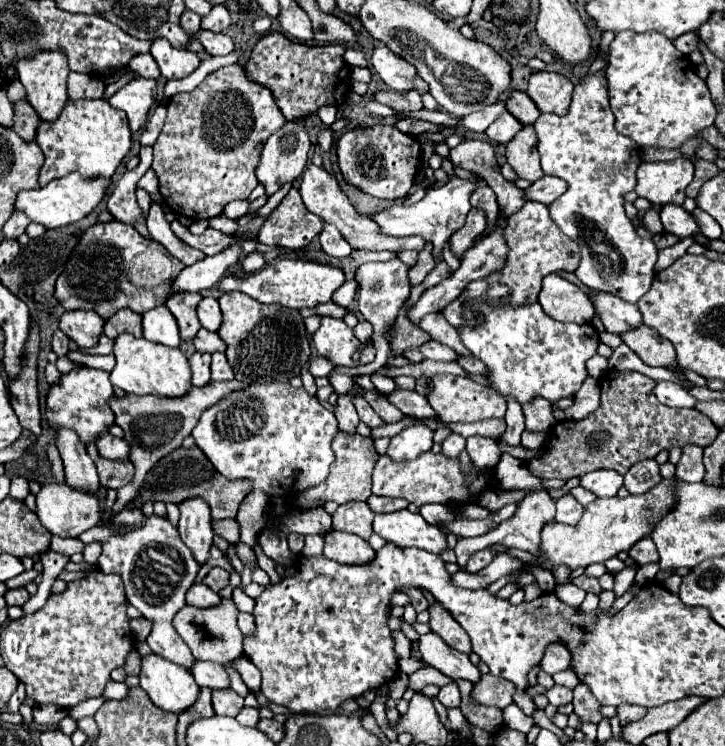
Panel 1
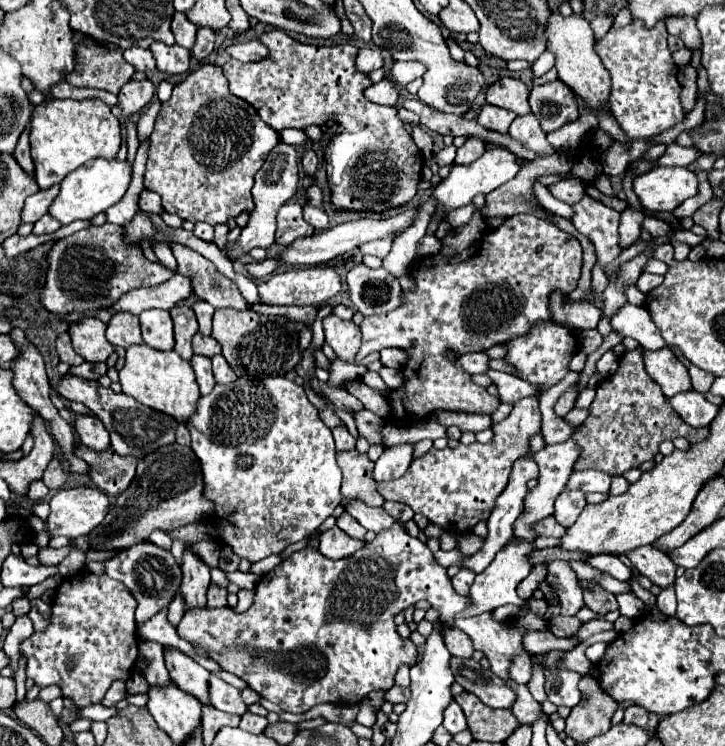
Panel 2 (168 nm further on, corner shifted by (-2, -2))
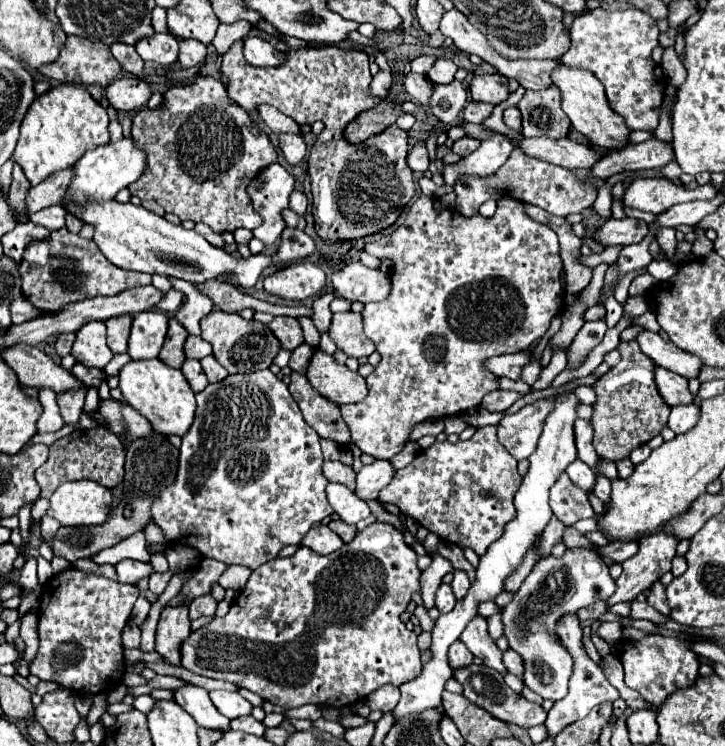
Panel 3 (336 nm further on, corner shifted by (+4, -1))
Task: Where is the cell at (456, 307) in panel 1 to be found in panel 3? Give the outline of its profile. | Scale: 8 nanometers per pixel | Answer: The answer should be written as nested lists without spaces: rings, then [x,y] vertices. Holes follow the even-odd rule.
[[[419,195],[409,211],[405,221],[391,233],[391,235],[377,235],[375,239],[365,243],[365,251],[371,255],[377,255],[379,259],[387,257],[391,259],[393,265],[393,289],[389,293],[389,297],[381,303],[369,303],[365,305],[361,317],[363,317],[363,327],[365,327],[365,335],[375,343],[377,351],[381,353],[381,363],[375,367],[375,371],[367,377],[367,389],[369,395],[365,397],[365,401],[355,403],[355,405],[341,405],[341,415],[343,421],[347,423],[347,427],[351,429],[351,439],[357,443],[357,447],[363,453],[369,453],[375,459],[391,459],[393,455],[397,455],[403,445],[409,439],[409,433],[413,429],[415,423],[425,421],[425,419],[443,419],[449,415],[459,415],[467,409],[479,407],[481,399],[497,389],[497,379],[493,373],[483,369],[483,359],[493,357],[493,355],[503,355],[503,353],[515,353],[521,351],[525,347],[529,347],[531,343],[539,341],[549,325],[551,319],[563,309],[565,303],[565,289],[563,289],[563,281],[561,281],[561,257],[559,257],[559,237],[553,229],[549,229],[547,225],[535,223],[531,217],[525,215],[525,211],[521,209],[519,201],[515,199],[499,199],[497,201],[497,213],[493,217],[481,217],[481,215],[473,215],[469,219],[465,219],[463,215],[459,215],[455,209],[443,209],[441,213],[437,213],[433,209],[433,201],[427,195]]]

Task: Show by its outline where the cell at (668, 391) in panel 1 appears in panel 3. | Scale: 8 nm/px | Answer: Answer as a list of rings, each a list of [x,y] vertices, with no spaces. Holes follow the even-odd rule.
[[[685,403],[685,405],[675,405],[671,407],[671,415],[669,415],[669,427],[677,433],[683,435],[689,429],[695,427],[695,423],[701,417],[701,407],[697,403]]]

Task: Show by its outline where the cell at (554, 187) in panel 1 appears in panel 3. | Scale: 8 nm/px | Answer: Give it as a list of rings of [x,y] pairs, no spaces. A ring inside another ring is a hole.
[[[651,137],[645,143],[637,143],[637,145],[627,145],[621,151],[613,151],[605,157],[601,157],[601,161],[597,161],[591,169],[587,179],[589,181],[603,181],[609,179],[615,173],[625,173],[625,171],[639,171],[639,169],[655,169],[655,167],[663,167],[665,163],[669,163],[673,159],[673,147]]]

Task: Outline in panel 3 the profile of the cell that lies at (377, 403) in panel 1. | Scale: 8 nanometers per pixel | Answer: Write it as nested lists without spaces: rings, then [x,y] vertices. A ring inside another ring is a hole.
[[[315,351],[307,369],[311,387],[337,405],[363,401],[367,395],[365,379],[359,373],[339,365],[331,355]]]

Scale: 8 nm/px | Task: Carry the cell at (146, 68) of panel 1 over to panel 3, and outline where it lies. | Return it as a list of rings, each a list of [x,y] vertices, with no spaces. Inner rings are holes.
[[[117,43],[117,45],[111,47],[111,53],[113,53],[113,57],[117,57],[117,61],[121,63],[121,67],[123,67],[125,71],[129,71],[129,73],[141,77],[145,63],[143,63],[143,59],[139,57],[139,53],[135,51],[133,45]]]

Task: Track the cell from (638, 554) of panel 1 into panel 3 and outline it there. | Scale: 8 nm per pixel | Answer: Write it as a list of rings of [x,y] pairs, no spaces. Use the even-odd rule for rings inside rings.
[[[655,581],[655,585],[649,589],[647,603],[657,609],[663,615],[669,615],[669,605],[665,605],[665,585],[661,581]]]

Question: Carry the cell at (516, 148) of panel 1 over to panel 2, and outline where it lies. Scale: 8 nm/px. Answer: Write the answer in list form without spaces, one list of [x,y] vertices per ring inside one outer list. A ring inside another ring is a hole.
[[[525,114],[525,116],[517,116],[511,126],[509,126],[509,134],[523,142],[527,148],[531,148],[533,152],[541,154],[541,156],[547,156],[547,154],[553,154],[553,146],[547,142],[545,138],[545,132],[541,130],[537,118],[533,114]]]

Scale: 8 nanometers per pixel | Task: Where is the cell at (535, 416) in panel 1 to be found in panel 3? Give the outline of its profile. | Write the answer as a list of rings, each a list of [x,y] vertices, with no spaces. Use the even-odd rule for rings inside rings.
[[[493,425],[493,427],[479,427],[469,441],[461,439],[457,443],[435,441],[429,449],[417,453],[415,459],[407,467],[399,469],[393,481],[379,493],[379,501],[397,505],[403,511],[403,515],[413,517],[417,523],[421,523],[421,527],[425,527],[431,533],[437,533],[443,541],[455,543],[459,547],[471,547],[477,555],[483,555],[485,549],[501,537],[505,523],[515,517],[513,495],[519,489],[519,485],[521,475],[517,473],[517,461],[499,443],[497,427]]]

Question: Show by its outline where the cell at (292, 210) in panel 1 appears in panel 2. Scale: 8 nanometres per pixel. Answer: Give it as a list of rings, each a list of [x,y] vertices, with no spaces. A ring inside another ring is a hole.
[[[287,202],[281,206],[279,214],[277,214],[277,244],[287,246],[291,244],[295,238],[301,236],[311,236],[315,232],[315,228],[311,228],[305,220],[303,220],[303,210],[299,202]]]

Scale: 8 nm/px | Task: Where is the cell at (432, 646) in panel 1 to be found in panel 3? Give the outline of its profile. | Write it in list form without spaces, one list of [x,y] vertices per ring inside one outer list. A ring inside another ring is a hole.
[[[467,665],[467,667],[461,667],[455,671],[455,679],[463,685],[463,695],[473,701],[475,705],[479,705],[481,709],[489,711],[493,717],[505,721],[505,723],[515,723],[515,725],[521,725],[521,727],[533,727],[533,725],[539,725],[546,720],[547,713],[543,711],[541,705],[535,705],[535,703],[529,703],[527,699],[519,697],[505,681],[503,681],[503,675],[497,673],[495,669],[489,669],[485,665]]]

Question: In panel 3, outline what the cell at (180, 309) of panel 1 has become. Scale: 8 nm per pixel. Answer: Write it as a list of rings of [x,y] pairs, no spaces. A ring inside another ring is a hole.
[[[169,315],[169,333],[167,333],[165,345],[163,345],[161,353],[159,353],[161,361],[165,361],[171,367],[181,367],[183,361],[185,361],[183,345],[185,345],[187,335],[189,335],[187,329],[173,315]]]

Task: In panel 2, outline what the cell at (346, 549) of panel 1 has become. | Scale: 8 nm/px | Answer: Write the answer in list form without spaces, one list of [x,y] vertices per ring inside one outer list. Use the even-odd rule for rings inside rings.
[[[333,526],[325,532],[319,534],[319,552],[331,560],[339,560],[345,556],[351,556],[353,552],[359,550],[359,546],[363,546],[361,540],[355,540],[351,536],[347,536],[341,528]]]

